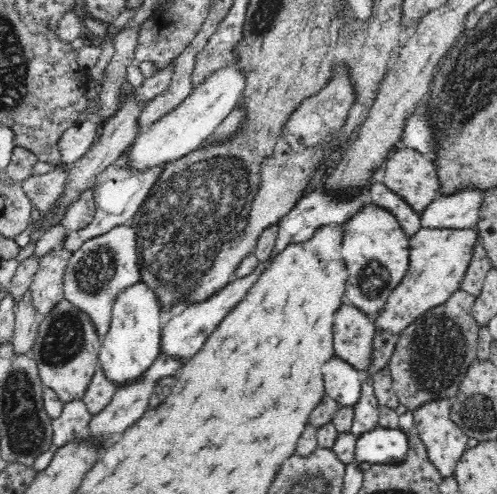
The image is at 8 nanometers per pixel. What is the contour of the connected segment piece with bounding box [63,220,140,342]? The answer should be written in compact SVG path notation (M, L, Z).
M130 220L115 226L111 231L89 238L71 254L65 270L64 298L92 319L100 342L110 328L112 309L117 296L125 288L140 281L136 230L138 227Z

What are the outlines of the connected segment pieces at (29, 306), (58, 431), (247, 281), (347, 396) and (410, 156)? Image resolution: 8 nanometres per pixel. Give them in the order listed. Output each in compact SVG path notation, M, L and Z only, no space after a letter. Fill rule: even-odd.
M26 291L17 302L15 329L13 338L10 340L14 345L16 355L26 355L30 352L38 336L42 319L42 315L38 315L38 311L30 299L30 291Z
M82 399L67 402L64 405L62 414L53 419L52 442L58 447L63 447L70 439L86 437L92 417L92 413L88 411L88 407Z
M254 270L242 278L232 278L231 282L228 282L228 286L222 288L222 292L218 290L214 296L208 296L208 300L186 305L181 313L172 314L172 318L162 329L161 353L172 355L176 359L186 358L186 360L190 356L194 356L204 346L204 340L218 326L218 322L246 296L246 292L258 280L260 274L262 271Z
M338 356L322 366L322 380L325 394L341 406L353 407L358 402L360 384L364 380L363 374Z
M405 147L384 162L381 182L398 193L418 214L440 196L432 158Z

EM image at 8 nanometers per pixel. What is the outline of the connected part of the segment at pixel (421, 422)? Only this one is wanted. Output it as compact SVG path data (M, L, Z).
M440 399L426 402L426 404L418 406L413 411L413 422L424 443L428 459L443 477L452 477L454 475L458 460L461 459L462 454L468 448L466 444L468 444L470 437L462 428L450 420L450 408L452 408L452 403L450 403L449 399Z

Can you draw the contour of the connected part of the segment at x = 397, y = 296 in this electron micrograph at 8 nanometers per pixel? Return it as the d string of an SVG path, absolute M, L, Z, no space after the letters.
M422 227L410 237L410 268L402 282L390 292L384 308L378 316L372 318L377 330L384 329L390 333L400 334L418 316L444 304L446 300L460 290L460 284L472 254L479 240L476 228L426 228Z

